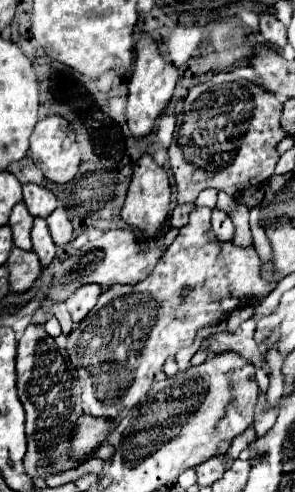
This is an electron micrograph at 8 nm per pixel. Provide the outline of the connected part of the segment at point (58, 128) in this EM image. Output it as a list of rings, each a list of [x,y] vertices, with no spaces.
[[[50,115],[38,121],[30,137],[28,155],[52,183],[68,183],[78,173],[80,151],[76,133],[60,115]]]

